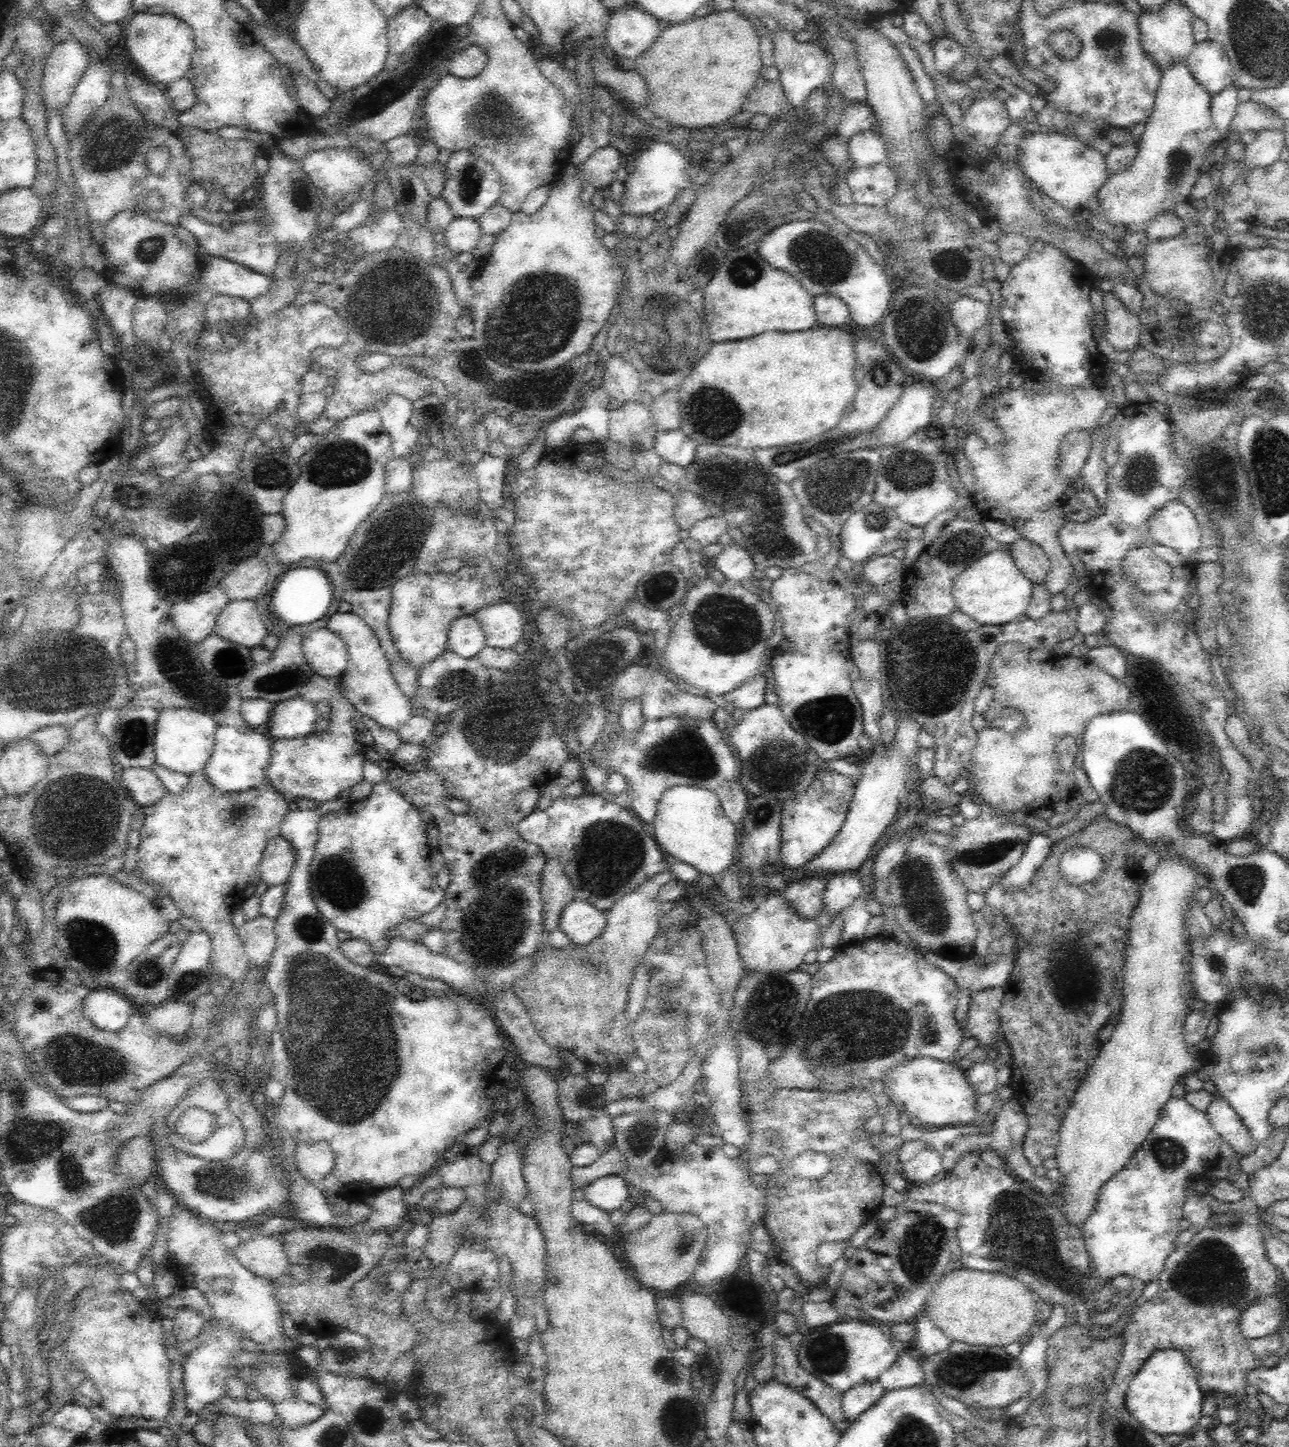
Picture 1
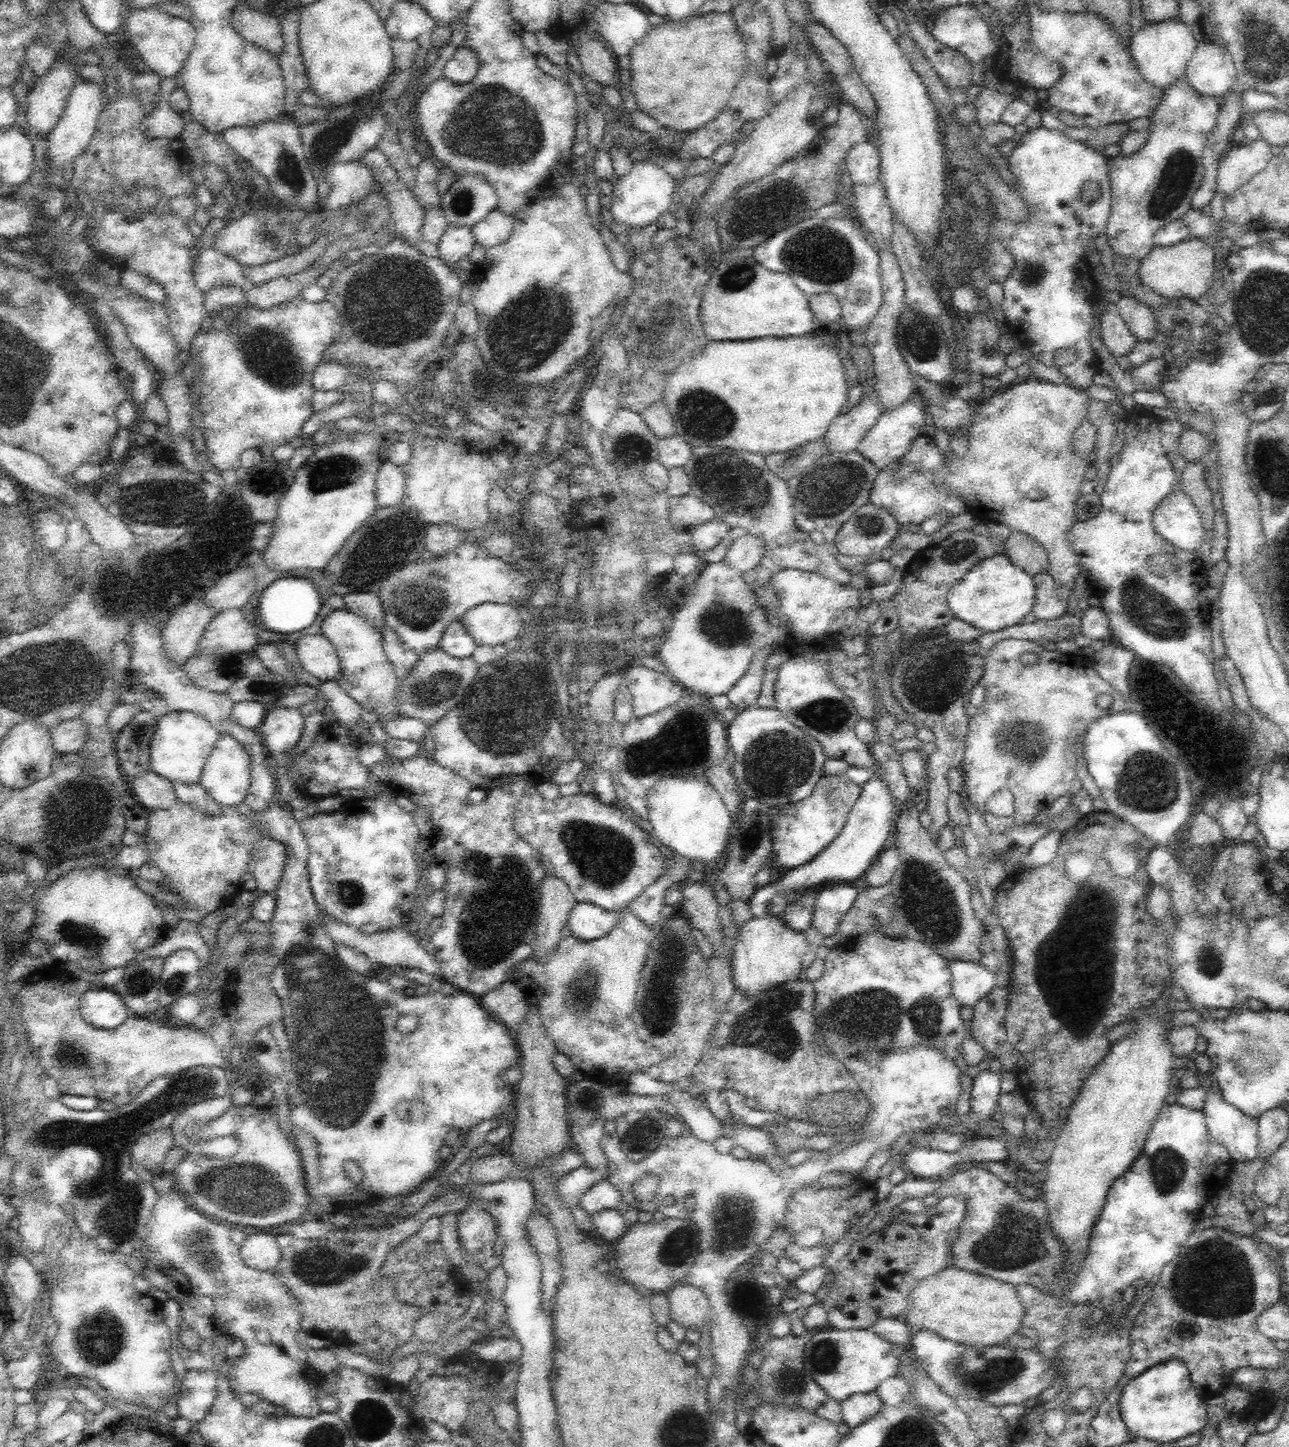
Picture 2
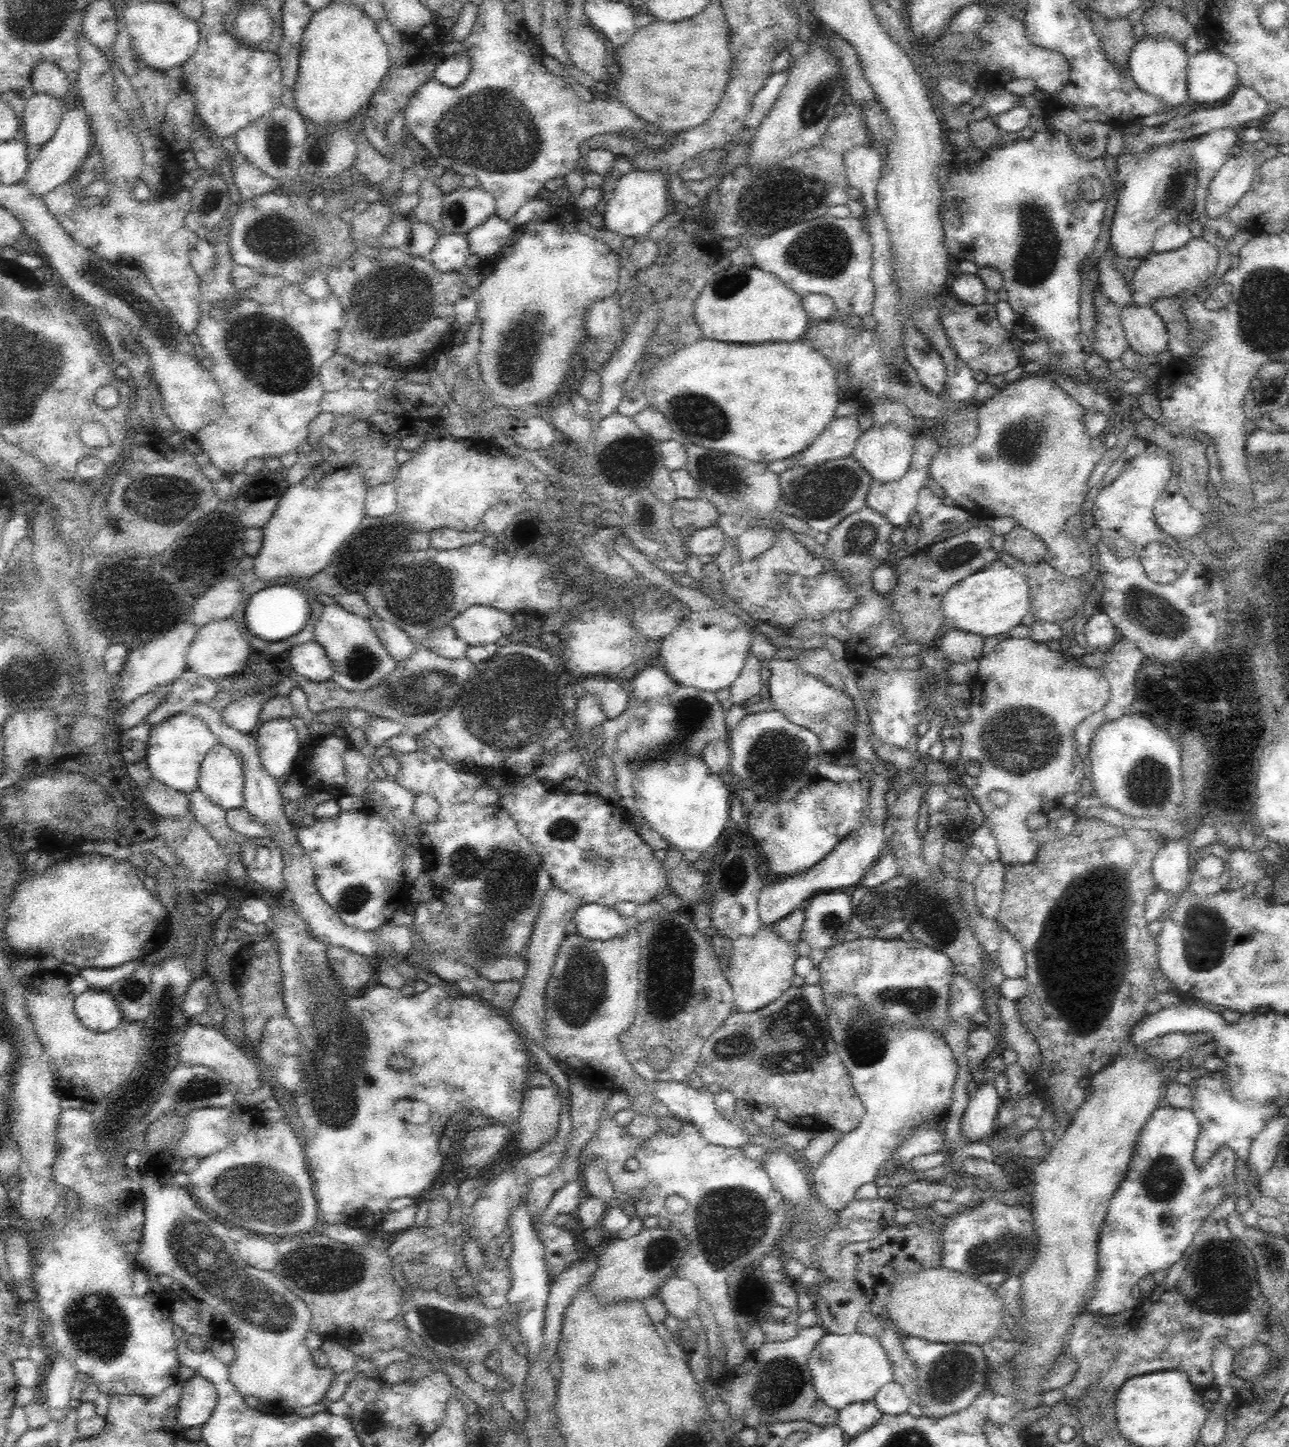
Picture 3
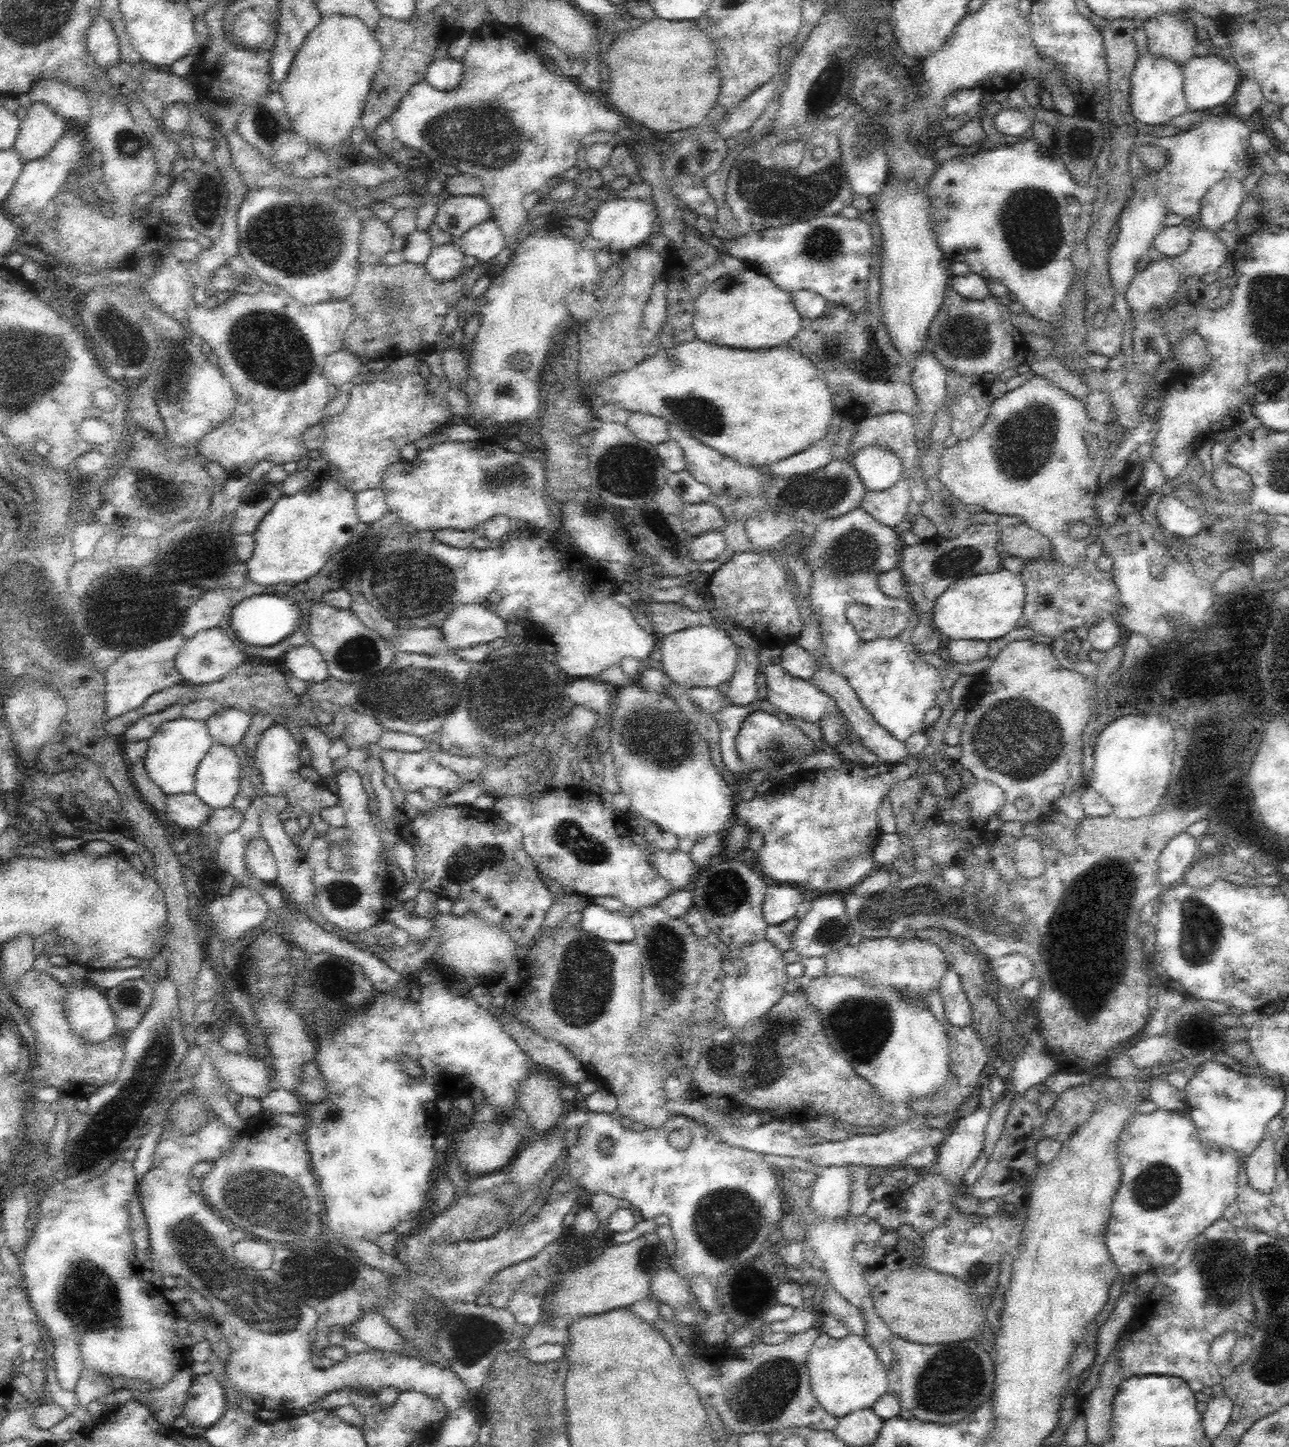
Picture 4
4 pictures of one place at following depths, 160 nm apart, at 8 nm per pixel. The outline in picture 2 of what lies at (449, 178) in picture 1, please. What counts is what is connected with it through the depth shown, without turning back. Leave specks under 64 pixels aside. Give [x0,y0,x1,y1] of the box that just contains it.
[440,173,498,227]

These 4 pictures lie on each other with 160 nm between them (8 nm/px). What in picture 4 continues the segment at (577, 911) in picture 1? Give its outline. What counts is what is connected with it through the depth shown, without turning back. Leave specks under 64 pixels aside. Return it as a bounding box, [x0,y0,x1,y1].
[582,904,636,942]

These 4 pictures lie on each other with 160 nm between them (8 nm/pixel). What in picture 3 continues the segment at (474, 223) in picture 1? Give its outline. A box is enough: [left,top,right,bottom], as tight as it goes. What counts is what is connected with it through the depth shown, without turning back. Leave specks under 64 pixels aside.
[428,233,471,272]

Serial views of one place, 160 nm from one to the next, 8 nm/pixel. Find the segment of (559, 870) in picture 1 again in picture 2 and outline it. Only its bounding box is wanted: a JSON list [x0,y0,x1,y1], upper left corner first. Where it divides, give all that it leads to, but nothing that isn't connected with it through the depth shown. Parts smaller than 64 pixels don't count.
[532,875,577,957]

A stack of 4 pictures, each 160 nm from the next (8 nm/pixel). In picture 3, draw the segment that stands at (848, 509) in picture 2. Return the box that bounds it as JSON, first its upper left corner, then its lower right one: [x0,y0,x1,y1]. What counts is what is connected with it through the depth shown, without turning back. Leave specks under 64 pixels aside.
[778,457,872,533]

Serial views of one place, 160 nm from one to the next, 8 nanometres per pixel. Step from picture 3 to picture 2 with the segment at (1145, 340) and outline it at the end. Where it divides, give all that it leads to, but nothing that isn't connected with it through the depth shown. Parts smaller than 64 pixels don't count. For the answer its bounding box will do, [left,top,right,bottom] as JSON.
[1117,294,1156,340]

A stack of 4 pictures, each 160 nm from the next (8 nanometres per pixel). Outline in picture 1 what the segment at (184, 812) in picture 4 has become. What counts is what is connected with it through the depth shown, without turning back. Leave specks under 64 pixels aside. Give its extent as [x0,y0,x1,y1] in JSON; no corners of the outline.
[121,768,169,808]

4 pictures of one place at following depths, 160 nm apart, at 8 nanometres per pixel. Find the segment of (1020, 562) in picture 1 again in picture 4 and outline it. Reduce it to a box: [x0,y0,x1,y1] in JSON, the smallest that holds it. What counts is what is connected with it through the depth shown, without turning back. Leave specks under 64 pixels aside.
[1000,524,1050,561]

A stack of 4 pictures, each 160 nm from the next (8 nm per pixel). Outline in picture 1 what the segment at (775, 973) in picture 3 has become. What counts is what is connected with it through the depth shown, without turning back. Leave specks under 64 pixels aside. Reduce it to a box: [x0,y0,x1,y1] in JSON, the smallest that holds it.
[731,892,821,973]

